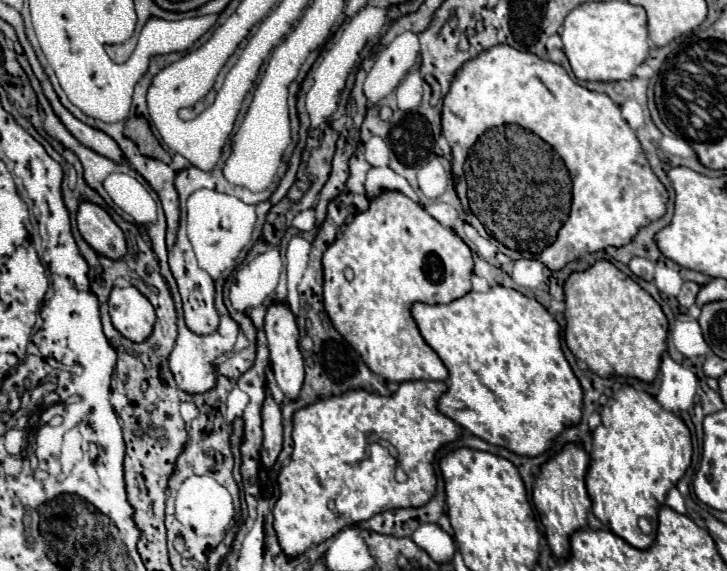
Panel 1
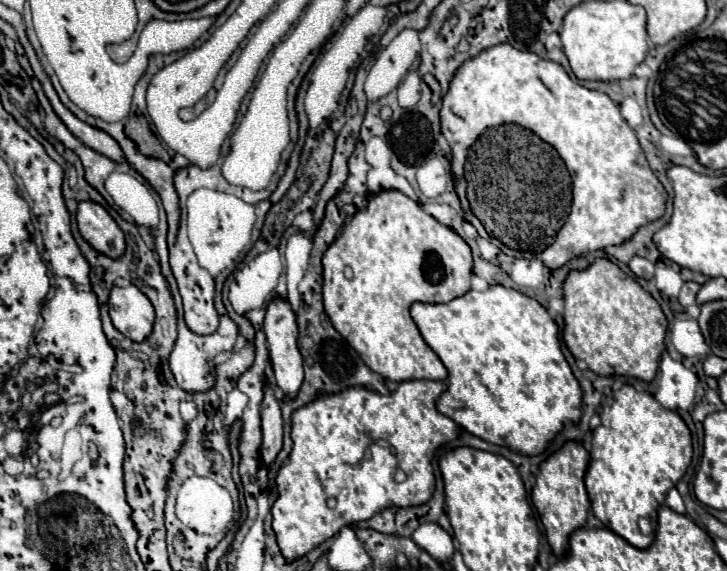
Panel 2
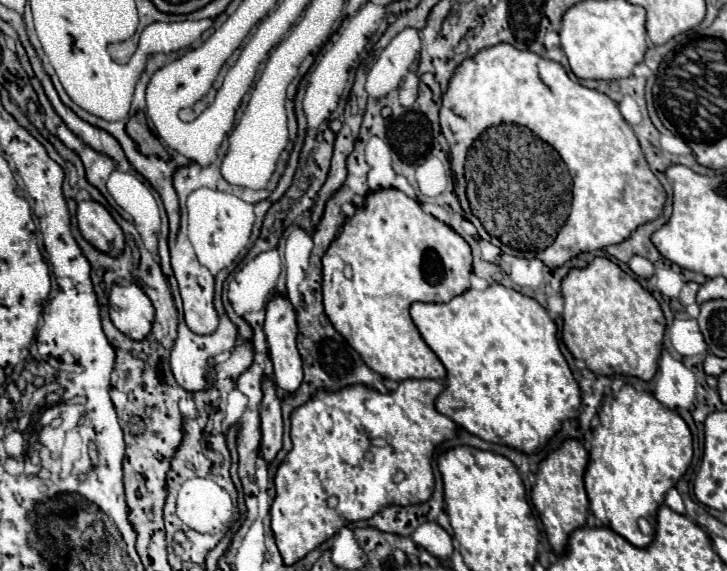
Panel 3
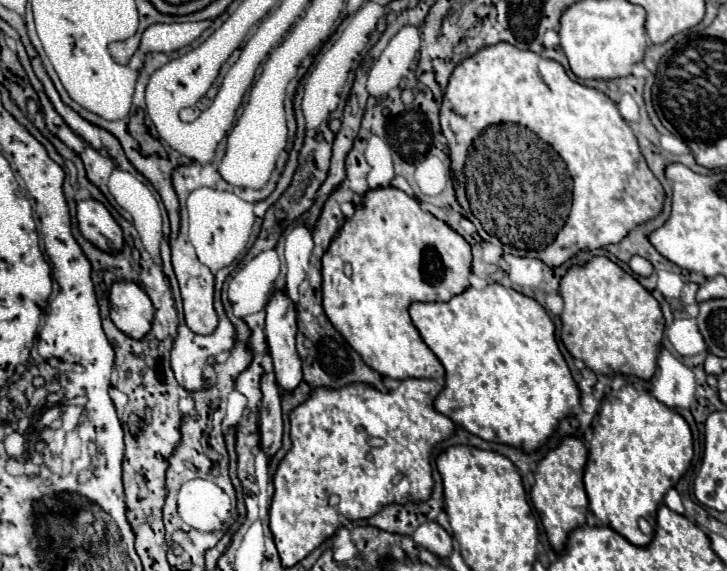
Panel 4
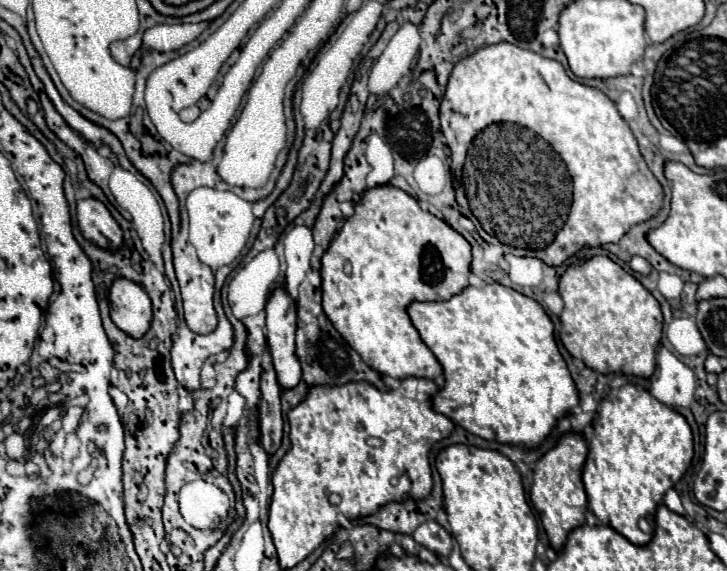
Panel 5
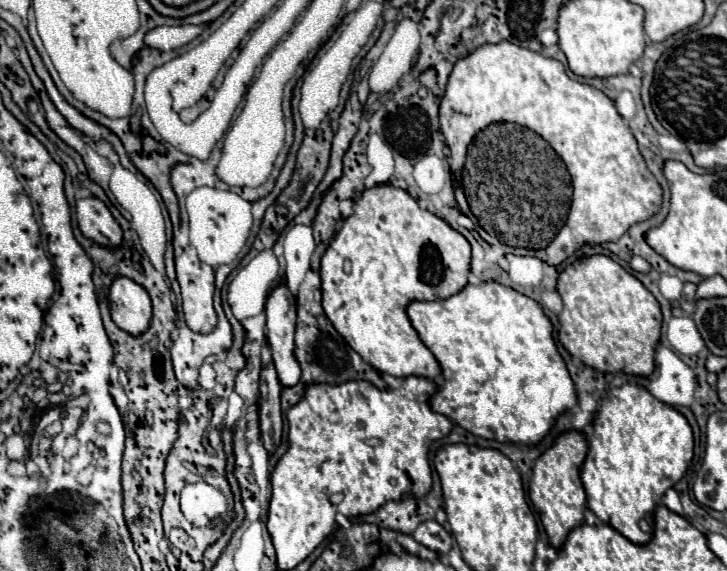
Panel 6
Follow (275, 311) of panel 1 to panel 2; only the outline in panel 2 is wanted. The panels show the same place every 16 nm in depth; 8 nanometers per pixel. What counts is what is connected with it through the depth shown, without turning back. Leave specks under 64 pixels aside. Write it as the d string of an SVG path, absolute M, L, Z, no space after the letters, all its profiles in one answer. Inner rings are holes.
M272 300L266 308L266 320L264 320L264 332L268 338L268 350L270 350L270 362L276 376L278 386L284 390L286 398L296 396L300 390L300 384L304 380L304 368L302 368L302 356L298 350L298 326L296 316L286 300Z

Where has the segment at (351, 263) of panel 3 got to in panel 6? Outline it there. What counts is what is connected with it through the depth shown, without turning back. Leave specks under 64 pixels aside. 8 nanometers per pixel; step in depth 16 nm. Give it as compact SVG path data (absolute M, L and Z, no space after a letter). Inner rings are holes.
M380 184L360 194L360 198L354 202L354 214L344 220L340 232L332 238L322 256L322 308L340 336L362 356L366 364L378 372L396 378L422 376L436 380L442 374L440 364L410 324L406 306L414 300L446 300L454 296L468 284L468 274L468 240L442 218L422 210L418 202L402 188Z

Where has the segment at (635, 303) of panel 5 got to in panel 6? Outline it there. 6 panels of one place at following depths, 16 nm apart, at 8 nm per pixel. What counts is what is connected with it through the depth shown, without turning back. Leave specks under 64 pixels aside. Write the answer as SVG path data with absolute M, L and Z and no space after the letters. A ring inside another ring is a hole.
M596 254L566 266L558 278L558 294L564 300L558 338L562 346L596 372L624 372L650 376L654 352L660 342L662 312L656 298L612 258Z

